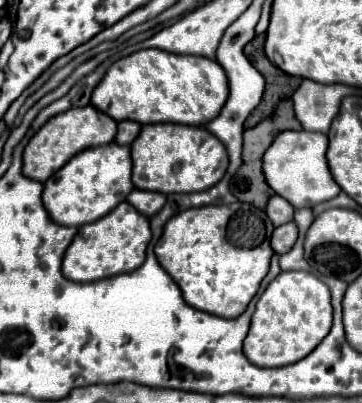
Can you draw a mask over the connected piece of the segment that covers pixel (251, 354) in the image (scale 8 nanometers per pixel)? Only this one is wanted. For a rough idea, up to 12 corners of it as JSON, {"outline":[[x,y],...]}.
{"outline":[[281,272],[257,300],[247,360],[279,368],[331,330],[329,288]]}

